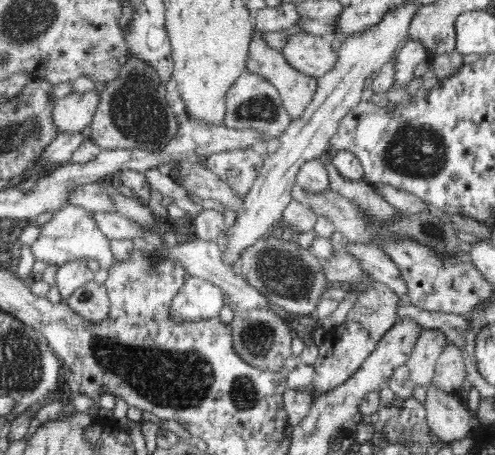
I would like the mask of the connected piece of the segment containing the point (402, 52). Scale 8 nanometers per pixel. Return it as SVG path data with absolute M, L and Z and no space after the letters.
M407 40L396 52L395 85L407 86L416 76L414 72L418 64L424 63L428 59L424 47L419 40Z

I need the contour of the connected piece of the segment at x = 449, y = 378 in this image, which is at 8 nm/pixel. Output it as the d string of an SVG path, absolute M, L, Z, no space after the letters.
M447 343L444 352L436 362L436 370L432 376L432 385L440 391L457 394L462 389L462 381L466 378L462 351L458 346Z

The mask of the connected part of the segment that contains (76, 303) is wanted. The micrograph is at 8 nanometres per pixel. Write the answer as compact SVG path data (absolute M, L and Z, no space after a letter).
M93 281L74 290L65 302L82 318L102 322L102 319L108 316L110 295L104 284L100 285Z

